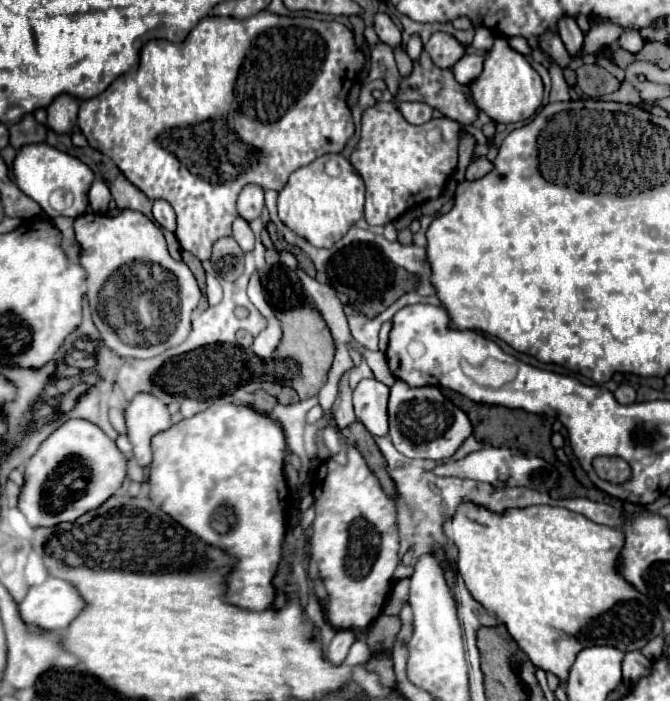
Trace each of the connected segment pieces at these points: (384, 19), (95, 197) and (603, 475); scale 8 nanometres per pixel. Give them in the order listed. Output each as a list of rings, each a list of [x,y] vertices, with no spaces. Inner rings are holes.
[[[377,12],[375,20],[373,20],[373,28],[375,28],[375,32],[377,32],[381,42],[385,42],[389,46],[397,46],[401,42],[401,32],[399,32],[399,28],[393,24],[393,20],[387,14]]]
[[[95,180],[87,192],[87,198],[89,198],[89,206],[93,208],[93,212],[97,214],[105,214],[107,212],[107,206],[109,206],[109,200],[111,200],[111,194],[109,194],[109,188],[103,180]]]
[[[603,456],[603,458],[595,458],[593,460],[593,468],[597,472],[597,476],[601,480],[613,482],[613,484],[621,484],[629,480],[629,464],[623,458],[615,458],[615,456]]]

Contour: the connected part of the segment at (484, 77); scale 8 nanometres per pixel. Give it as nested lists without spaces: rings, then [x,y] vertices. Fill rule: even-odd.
[[[503,36],[495,38],[493,48],[487,52],[485,68],[481,76],[469,86],[473,100],[479,110],[483,110],[491,120],[509,124],[531,118],[543,102],[543,82],[537,70],[529,64],[529,60],[515,52]]]

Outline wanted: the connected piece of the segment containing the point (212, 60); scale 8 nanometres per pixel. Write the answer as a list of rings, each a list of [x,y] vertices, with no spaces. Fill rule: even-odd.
[[[259,12],[247,20],[235,20],[235,18],[203,18],[191,34],[181,42],[173,44],[169,40],[149,40],[147,42],[147,54],[145,44],[139,52],[139,70],[133,74],[133,78],[117,78],[103,94],[82,100],[80,102],[77,122],[85,138],[89,140],[89,146],[109,156],[117,168],[125,174],[125,178],[137,186],[149,200],[167,200],[175,214],[177,214],[177,230],[175,236],[183,250],[189,250],[199,260],[209,260],[211,246],[215,240],[231,234],[231,224],[237,216],[235,200],[241,192],[241,188],[249,182],[255,182],[263,186],[263,190],[281,190],[287,184],[287,178],[293,170],[311,164],[315,158],[329,154],[329,152],[341,152],[345,142],[355,132],[351,112],[345,104],[347,92],[355,80],[355,74],[361,70],[365,58],[361,52],[357,52],[353,34],[349,28],[345,28],[339,22],[327,22],[327,20],[315,20],[315,18],[287,18],[277,16],[271,12]]]

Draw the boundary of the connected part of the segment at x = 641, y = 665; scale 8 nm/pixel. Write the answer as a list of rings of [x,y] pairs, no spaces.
[[[627,652],[623,658],[623,680],[625,684],[635,684],[641,676],[649,674],[651,660],[647,660],[641,652]]]

